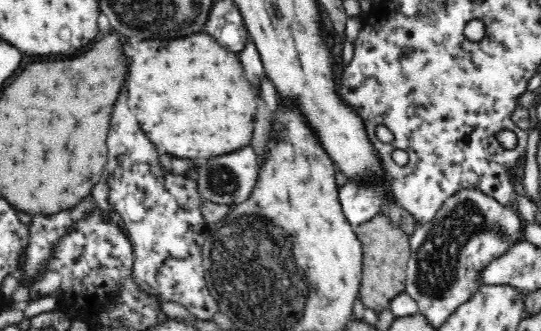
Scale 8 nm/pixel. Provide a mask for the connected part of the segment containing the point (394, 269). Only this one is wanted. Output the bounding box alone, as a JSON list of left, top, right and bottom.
[353,213,411,313]

